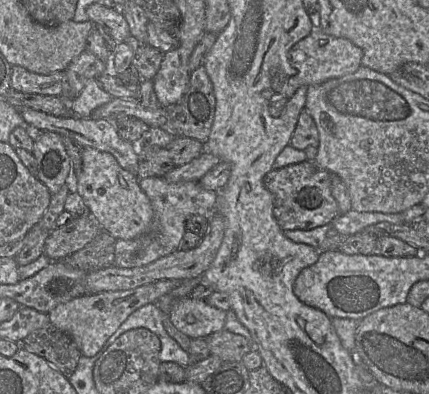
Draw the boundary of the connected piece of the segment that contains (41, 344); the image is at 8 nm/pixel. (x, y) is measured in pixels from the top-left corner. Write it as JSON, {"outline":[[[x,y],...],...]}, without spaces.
{"outline":[[[52,324],[30,333],[21,346],[44,358],[66,378],[73,374],[82,356],[72,337]]]}

